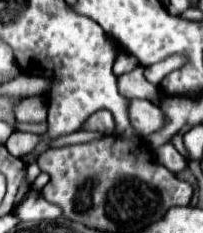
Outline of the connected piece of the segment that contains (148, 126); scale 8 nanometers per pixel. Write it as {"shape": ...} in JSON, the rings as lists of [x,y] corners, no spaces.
{"shape":[[[138,99],[134,105],[130,105],[130,117],[134,117],[134,127],[140,129],[144,137],[166,125],[166,115],[162,109],[146,99]]]}

